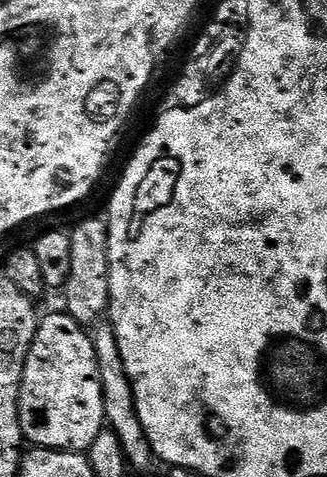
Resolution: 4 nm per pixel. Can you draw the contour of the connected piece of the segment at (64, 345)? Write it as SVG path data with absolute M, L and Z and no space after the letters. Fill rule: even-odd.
M47 315L38 320L35 328L35 336L31 341L31 347L27 350L27 359L23 363L23 379L19 383L19 428L23 430L24 440L36 448L51 448L59 451L86 452L93 445L94 439L105 430L103 418L103 390L101 389L101 377L99 376L99 362L95 357L95 344L92 336L88 334L80 323L71 315Z

